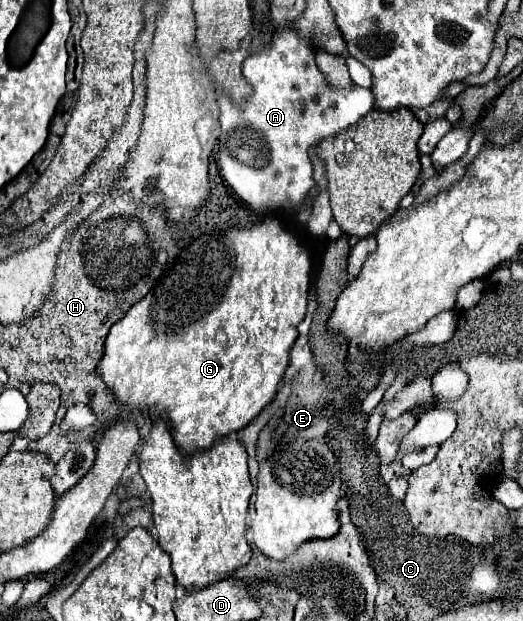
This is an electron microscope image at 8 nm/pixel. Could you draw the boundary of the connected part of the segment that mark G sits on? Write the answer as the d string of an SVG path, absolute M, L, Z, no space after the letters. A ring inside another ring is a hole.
M269 216L263 222L253 224L253 226L231 228L225 234L221 234L219 238L215 236L215 240L211 240L211 236L197 238L179 254L179 258L173 264L169 264L165 268L159 282L155 284L155 288L143 300L139 300L135 306L131 306L131 310L119 322L115 322L113 328L109 330L107 342L105 342L105 354L99 362L99 374L101 374L103 382L107 384L107 388L115 394L115 398L121 404L135 406L139 410L145 408L145 404L147 404L151 414L159 414L169 424L171 434L175 438L175 444L189 454L195 450L201 450L201 448L209 448L211 442L215 442L221 436L229 436L231 432L239 432L277 394L277 388L279 388L283 374L285 374L285 368L289 364L291 346L295 344L295 340L299 336L297 326L299 326L299 322L303 322L305 312L307 312L309 272L311 272L309 252L299 244L297 236L293 236L275 216Z

